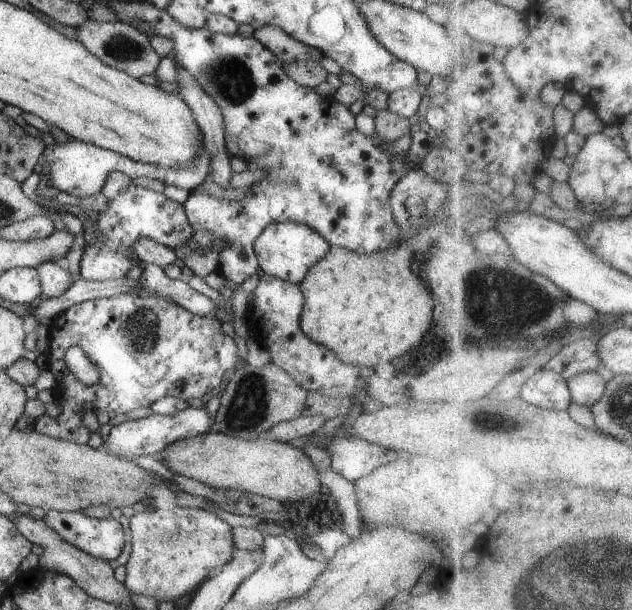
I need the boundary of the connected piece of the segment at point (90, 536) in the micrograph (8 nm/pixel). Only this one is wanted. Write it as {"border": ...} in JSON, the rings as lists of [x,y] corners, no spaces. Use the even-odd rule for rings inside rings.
{"border":[[[48,511],[43,519],[70,544],[108,562],[120,556],[126,542],[117,518],[91,518],[82,511]]]}

